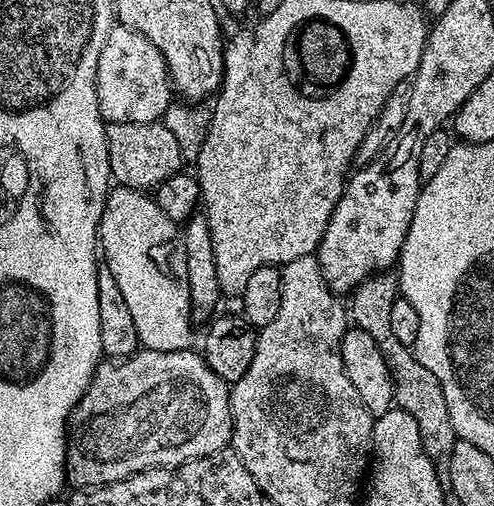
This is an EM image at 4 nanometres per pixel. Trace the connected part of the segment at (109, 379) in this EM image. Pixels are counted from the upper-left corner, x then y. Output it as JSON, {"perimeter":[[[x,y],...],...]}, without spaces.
{"perimeter":[[[140,349],[133,355],[126,356],[118,361],[100,362],[99,368],[93,373],[91,383],[87,386],[86,393],[81,401],[71,411],[71,418],[67,428],[67,461],[65,464],[65,479],[72,483],[75,489],[90,489],[104,487],[113,481],[128,479],[133,473],[148,471],[151,467],[180,467],[190,459],[200,459],[206,455],[212,455],[224,450],[231,441],[231,393],[229,385],[203,359],[198,350],[185,351],[149,351]]]}

